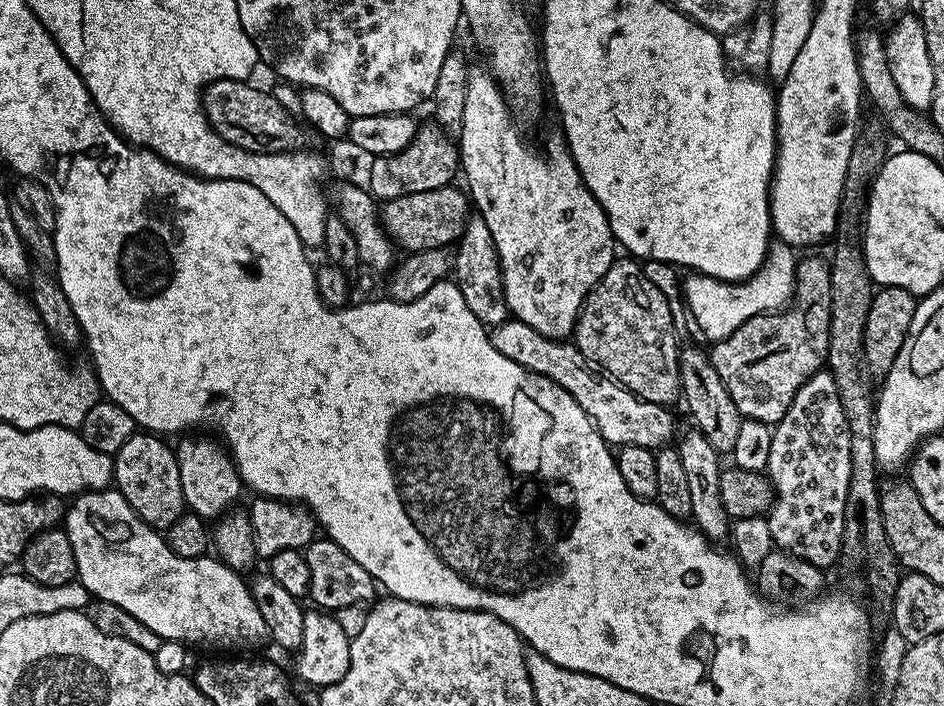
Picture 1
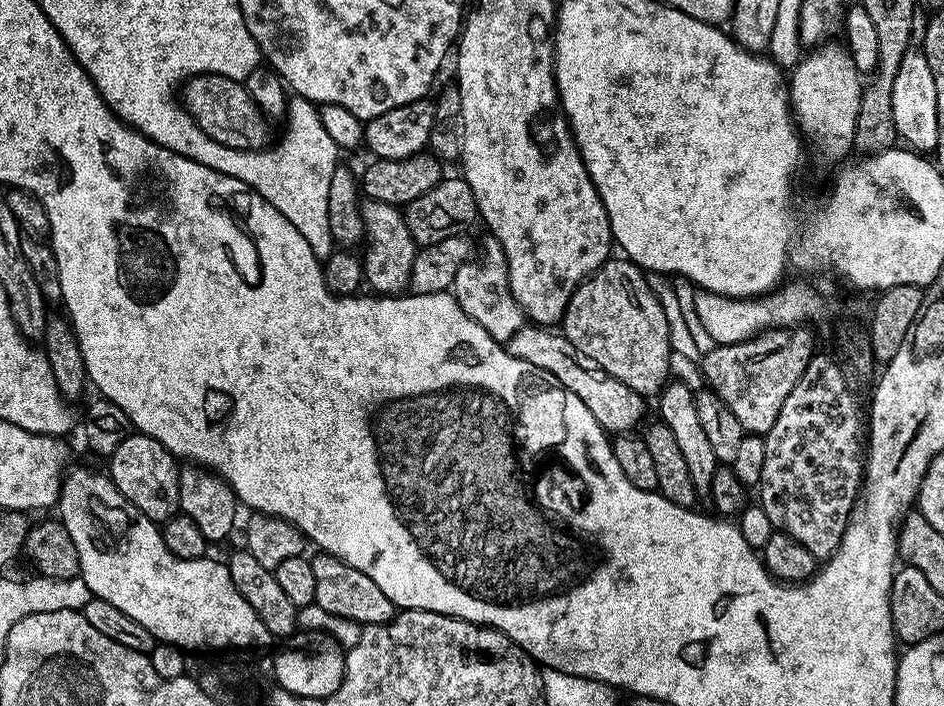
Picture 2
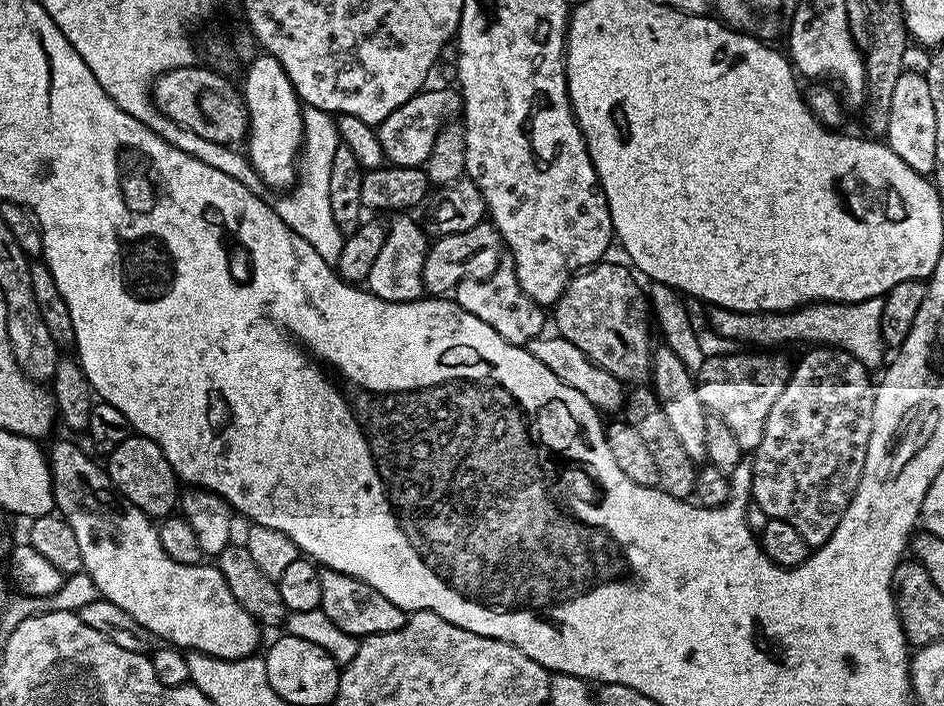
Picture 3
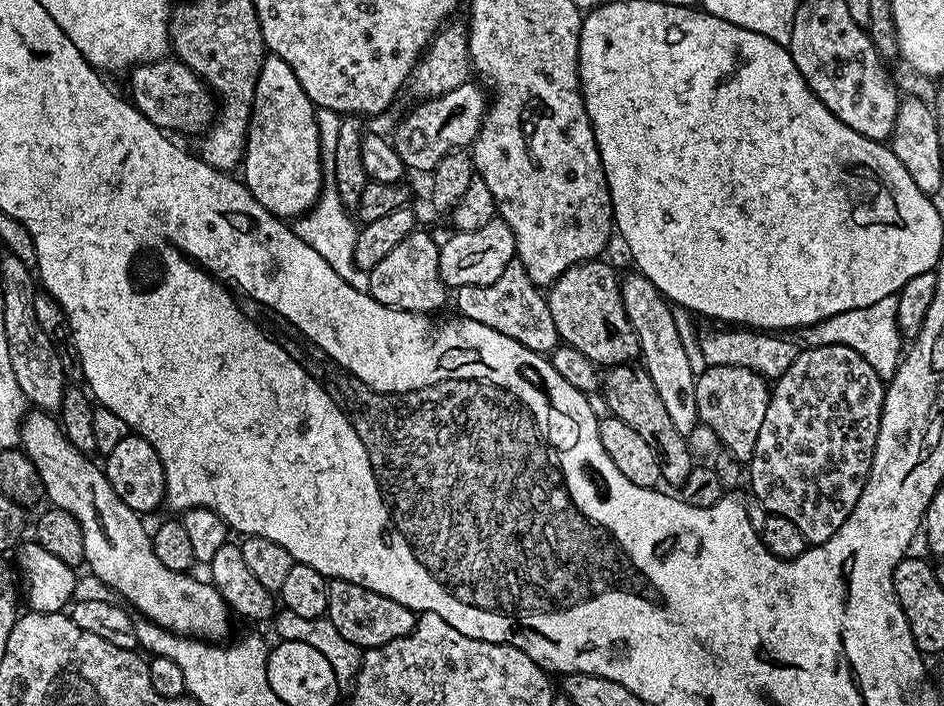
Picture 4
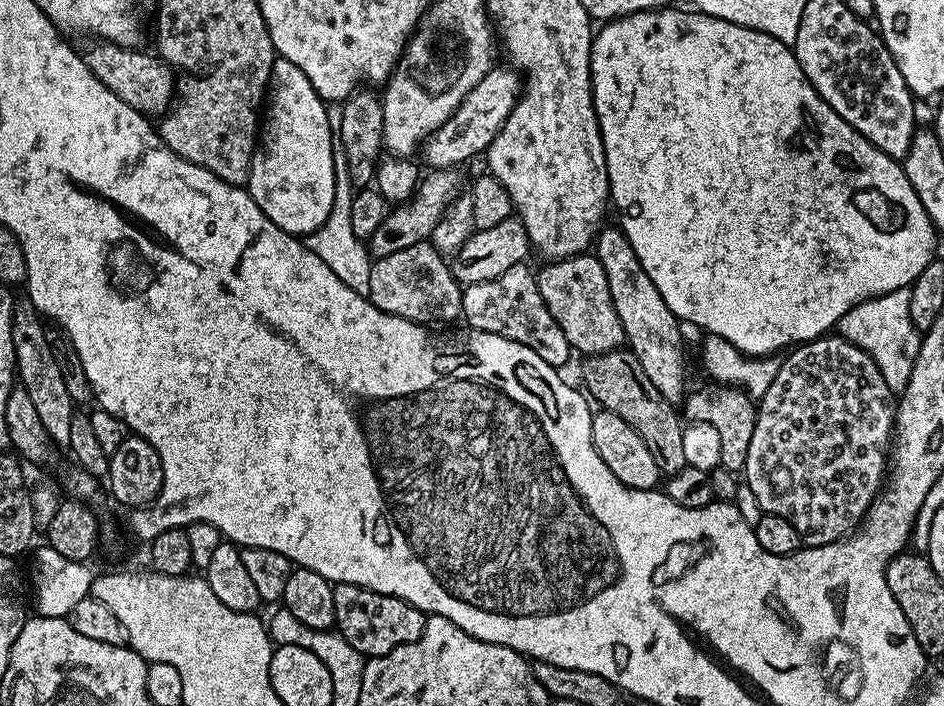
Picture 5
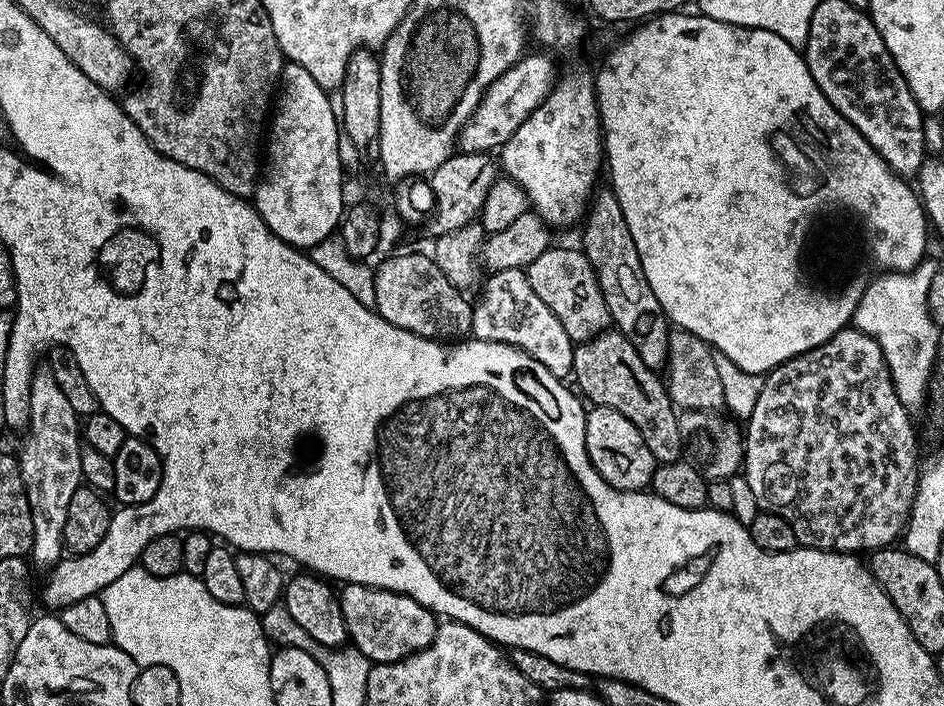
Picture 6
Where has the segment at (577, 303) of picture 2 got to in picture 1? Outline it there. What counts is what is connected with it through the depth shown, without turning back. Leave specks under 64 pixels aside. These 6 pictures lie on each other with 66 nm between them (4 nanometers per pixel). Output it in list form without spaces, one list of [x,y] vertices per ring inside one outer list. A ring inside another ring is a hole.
[[[624,259],[628,260],[613,260],[610,270],[602,274],[602,278],[592,287],[584,305],[580,307],[580,316],[576,319],[574,329],[576,350],[585,361],[591,362],[597,369],[603,370],[625,388],[629,388],[638,398],[672,406],[681,395],[680,348],[676,344],[678,324],[677,321],[676,324],[672,321],[672,308],[668,305],[663,290],[639,268],[641,265],[635,259]]]

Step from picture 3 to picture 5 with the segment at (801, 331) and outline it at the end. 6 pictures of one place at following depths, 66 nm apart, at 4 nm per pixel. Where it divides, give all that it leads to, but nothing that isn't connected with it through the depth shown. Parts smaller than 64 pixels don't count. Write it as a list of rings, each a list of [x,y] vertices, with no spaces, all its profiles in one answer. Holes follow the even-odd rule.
[[[899,288],[881,296],[873,296],[871,300],[863,300],[861,304],[842,314],[838,332],[845,340],[866,350],[866,354],[874,358],[878,370],[882,370],[882,378],[886,378],[886,386],[890,386],[893,394],[903,392],[920,356],[922,341],[921,329],[916,328],[910,318],[908,288]]]

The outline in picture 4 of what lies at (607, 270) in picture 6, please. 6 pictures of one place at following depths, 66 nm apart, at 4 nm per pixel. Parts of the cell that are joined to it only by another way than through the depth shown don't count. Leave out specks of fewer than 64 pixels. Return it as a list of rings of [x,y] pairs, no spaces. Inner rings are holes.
[[[638,270],[626,275],[620,281],[620,293],[622,294],[622,306],[626,310],[626,316],[630,318],[630,326],[634,326],[634,334],[638,334],[640,343],[639,359],[646,374],[650,374],[650,382],[654,382],[658,394],[662,397],[662,403],[666,405],[669,417],[674,421],[674,426],[686,438],[691,437],[691,432],[698,428],[700,415],[698,414],[698,400],[696,398],[697,369],[692,369],[692,360],[688,357],[688,348],[680,337],[680,328],[676,325],[676,316],[673,305],[665,300],[664,295]]]

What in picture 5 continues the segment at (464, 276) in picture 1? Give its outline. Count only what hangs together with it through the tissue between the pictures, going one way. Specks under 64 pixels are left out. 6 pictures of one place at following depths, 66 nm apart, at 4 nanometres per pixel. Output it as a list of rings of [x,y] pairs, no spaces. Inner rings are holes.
[[[527,263],[515,264],[506,270],[506,274],[498,274],[490,282],[478,282],[477,284],[467,285],[463,289],[461,298],[462,320],[468,323],[469,329],[485,332],[486,334],[498,334],[502,338],[510,338],[514,342],[522,342],[522,346],[530,346],[538,358],[542,358],[557,370],[563,369],[563,364],[567,362],[570,349],[566,342],[566,334],[562,334],[562,326],[554,322],[550,310],[546,310],[546,302],[542,302],[542,294],[538,290],[536,272],[528,269]]]

